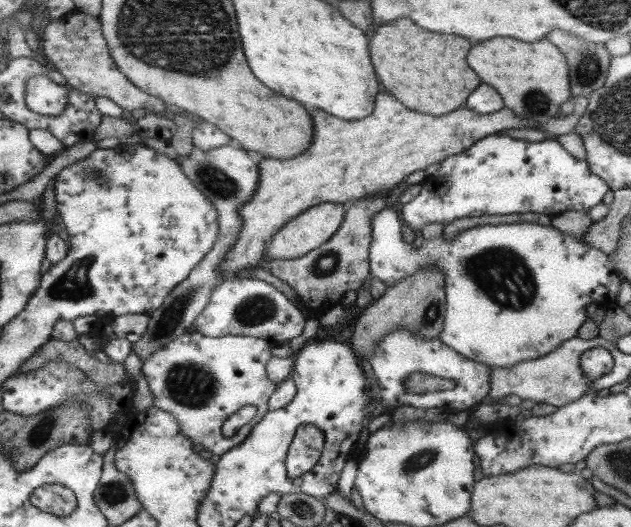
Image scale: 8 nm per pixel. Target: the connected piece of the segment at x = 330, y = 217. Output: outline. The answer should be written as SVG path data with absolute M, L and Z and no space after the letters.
M323 202L301 212L288 221L272 238L268 254L273 259L300 258L315 248L322 246L340 228L346 206L337 202Z

